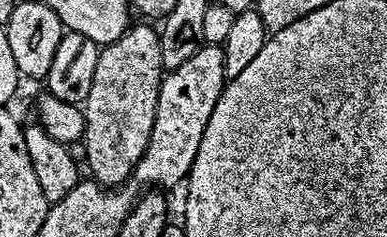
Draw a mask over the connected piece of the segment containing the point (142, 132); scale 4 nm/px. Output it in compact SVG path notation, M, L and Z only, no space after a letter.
M152 24L129 25L121 38L103 47L98 56L98 68L94 68L94 84L90 84L90 96L82 103L84 112L84 158L93 179L101 186L115 188L131 179L138 160L150 144L150 132L154 128L154 112L158 108L158 88L164 65L160 59L160 35Z

